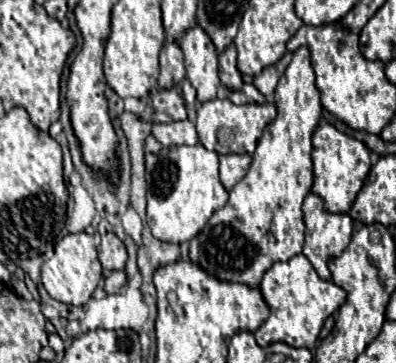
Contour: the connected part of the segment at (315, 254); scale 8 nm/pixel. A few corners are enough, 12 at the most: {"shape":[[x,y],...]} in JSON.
{"shape":[[314,192],[302,210],[302,254],[322,280],[328,260],[350,244],[354,220],[326,212]]}

